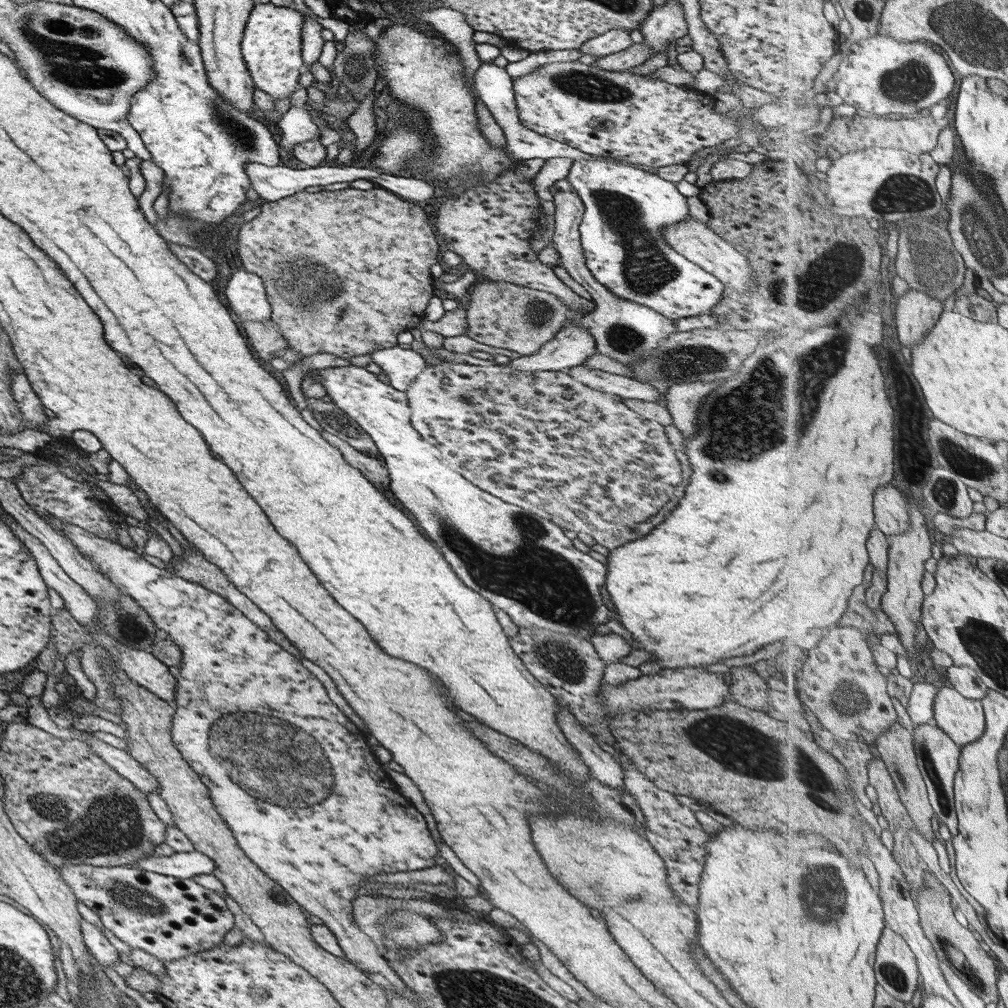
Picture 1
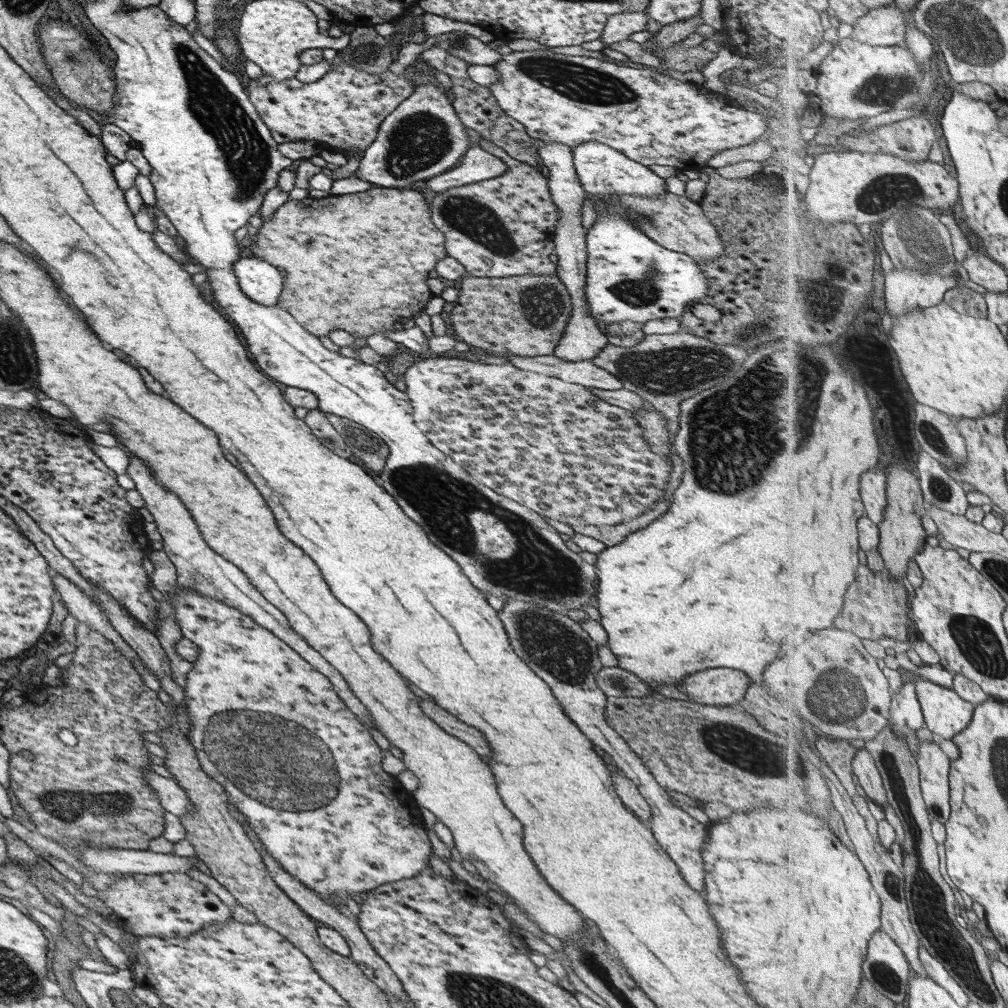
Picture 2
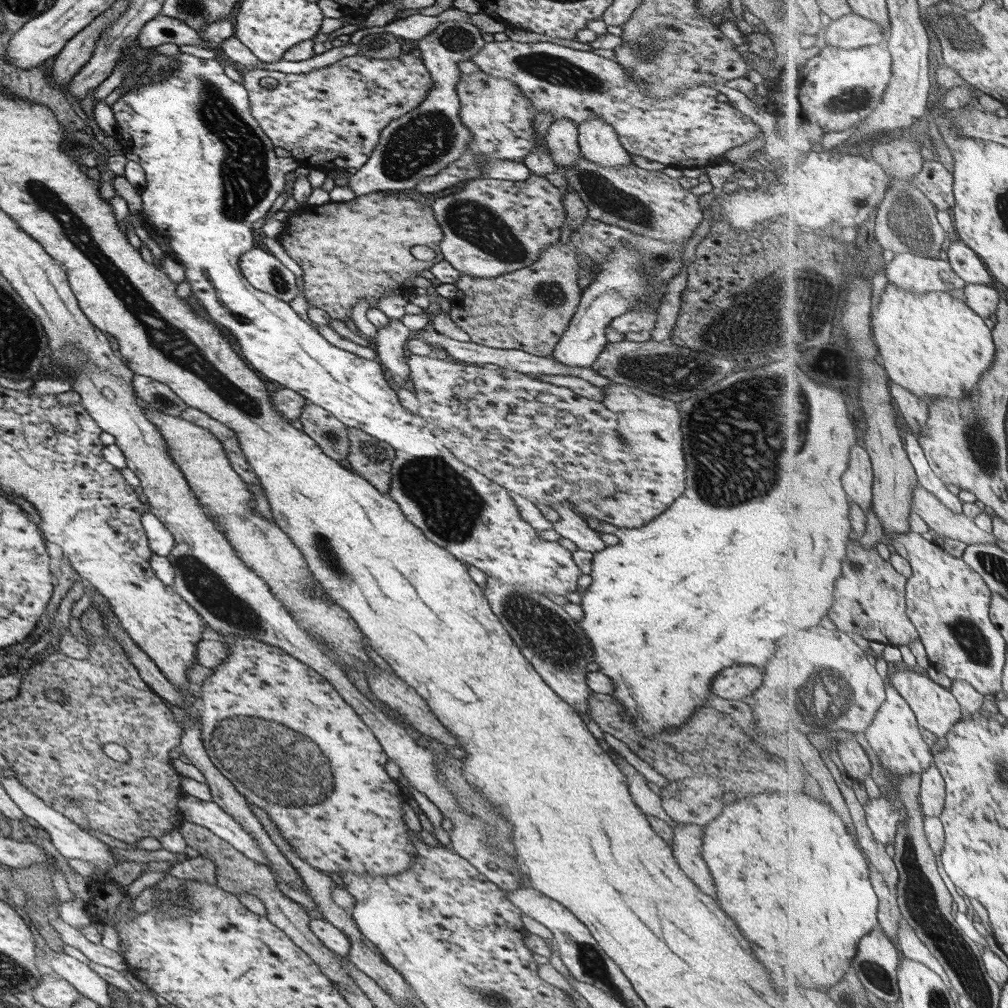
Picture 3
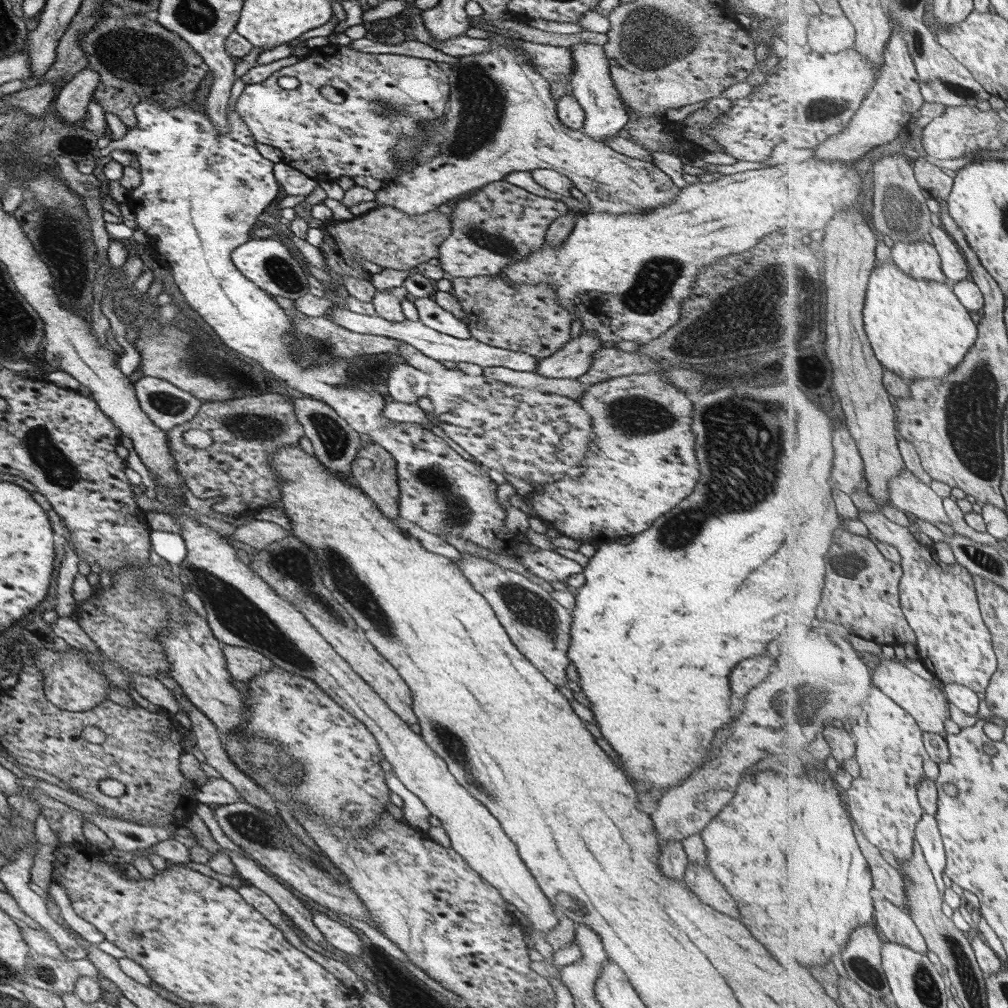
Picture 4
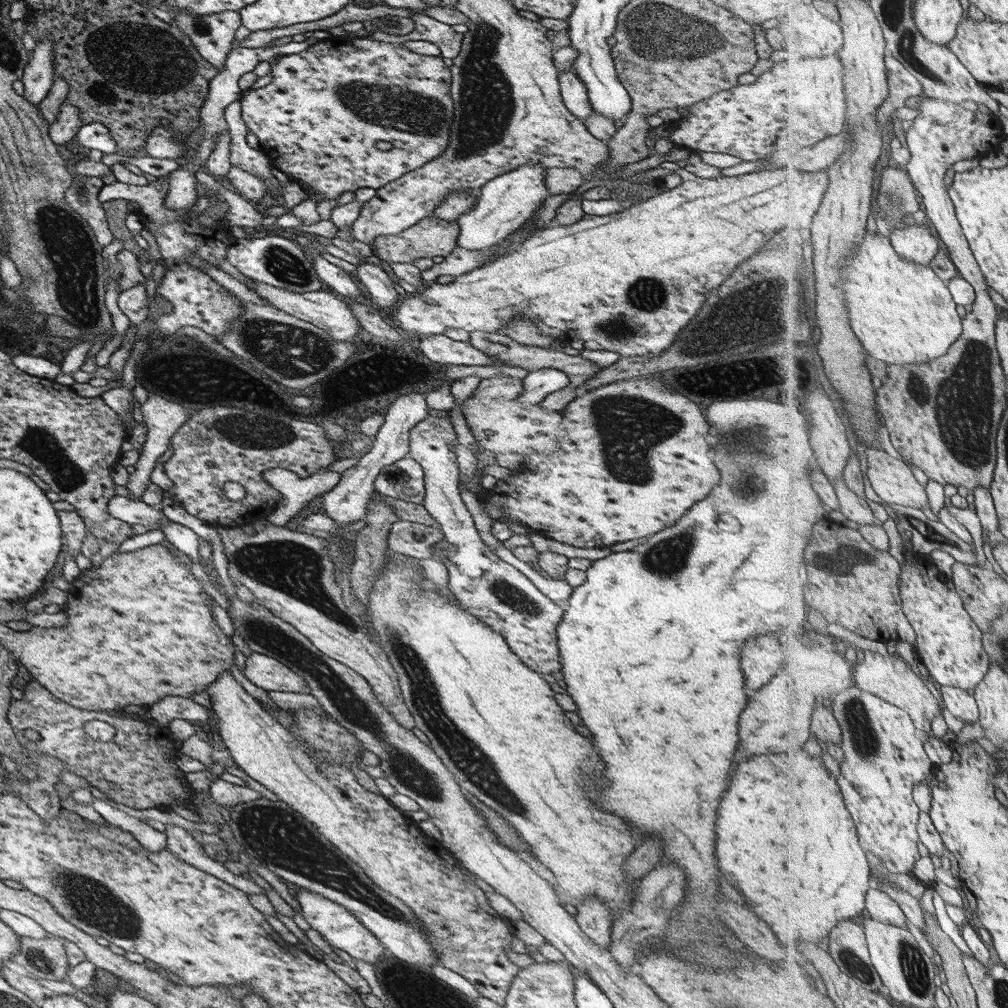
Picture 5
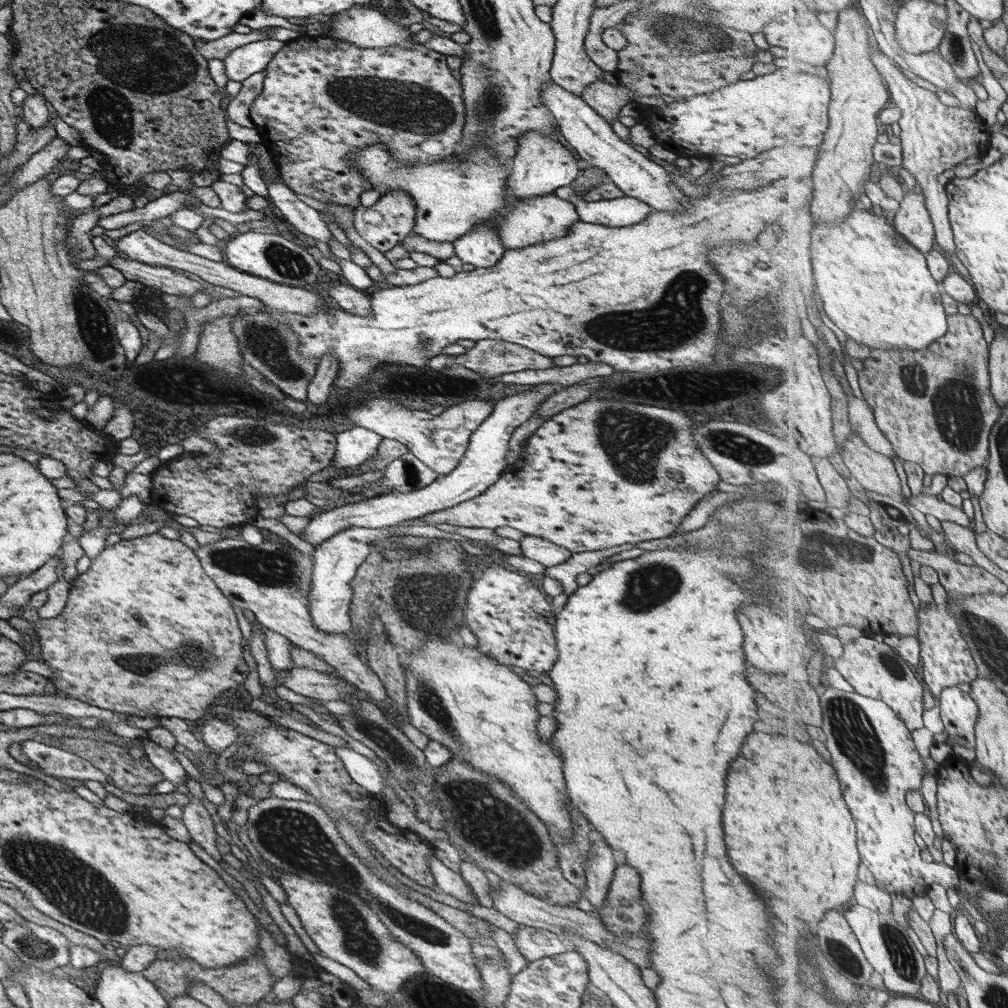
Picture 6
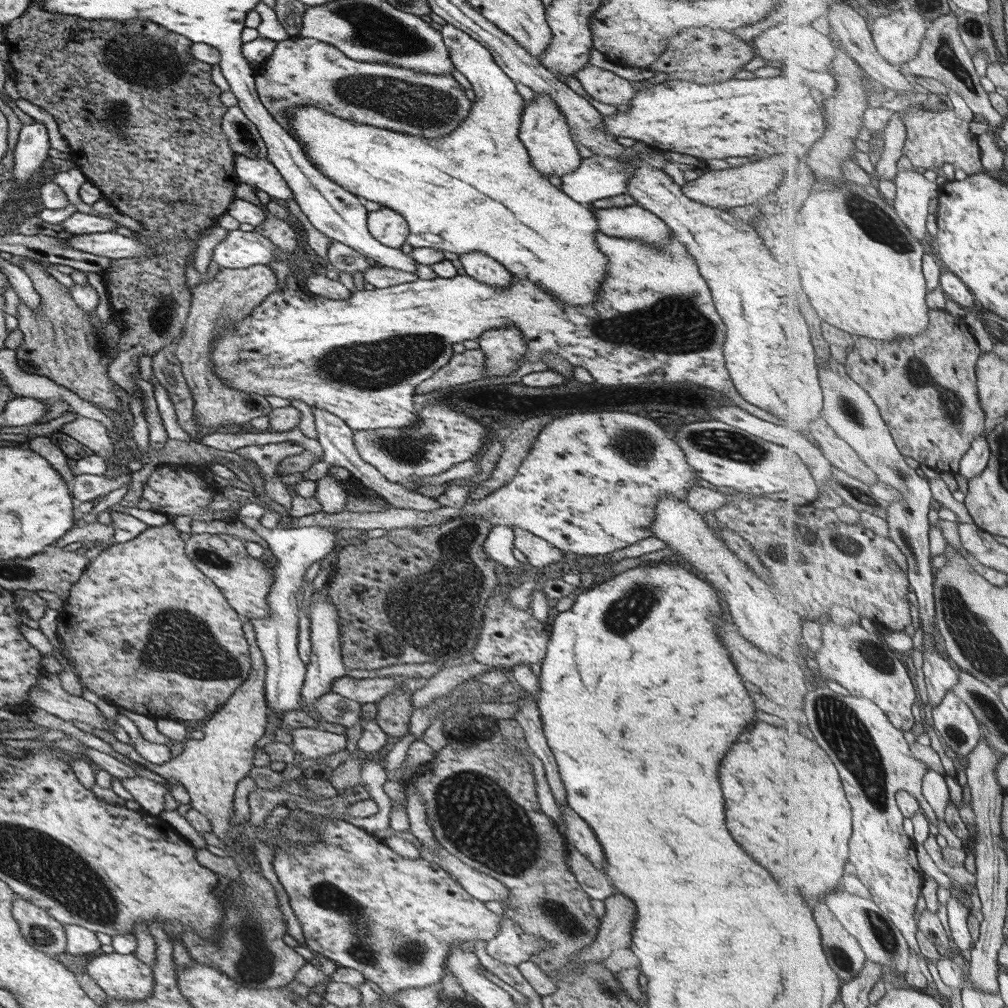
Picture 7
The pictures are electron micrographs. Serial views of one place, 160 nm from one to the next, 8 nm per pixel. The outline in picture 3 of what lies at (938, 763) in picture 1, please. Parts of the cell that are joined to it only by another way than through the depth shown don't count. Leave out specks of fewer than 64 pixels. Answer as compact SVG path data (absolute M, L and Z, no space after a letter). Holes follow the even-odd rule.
M935 763L922 775L920 801L926 816L942 815L946 805L946 782Z

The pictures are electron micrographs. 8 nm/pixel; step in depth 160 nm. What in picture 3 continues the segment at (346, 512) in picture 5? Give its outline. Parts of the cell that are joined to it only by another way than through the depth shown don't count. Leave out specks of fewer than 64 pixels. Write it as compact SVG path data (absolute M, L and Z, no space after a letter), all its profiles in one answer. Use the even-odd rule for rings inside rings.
M389 319L383 328L377 328L376 336L372 342L376 352L376 360L383 368L392 386L401 388L403 382L410 380L407 354L403 348L404 342L409 338L409 332L401 321Z

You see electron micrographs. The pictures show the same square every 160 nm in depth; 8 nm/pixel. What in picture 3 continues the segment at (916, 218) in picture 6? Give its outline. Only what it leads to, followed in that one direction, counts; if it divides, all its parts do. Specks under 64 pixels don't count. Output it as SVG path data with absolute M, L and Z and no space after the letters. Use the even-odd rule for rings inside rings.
M895 254L895 257L885 266L888 283L893 283L893 285L913 293L964 290L967 287L967 283L957 276L955 271L954 266L951 266L945 258L931 259L913 254Z

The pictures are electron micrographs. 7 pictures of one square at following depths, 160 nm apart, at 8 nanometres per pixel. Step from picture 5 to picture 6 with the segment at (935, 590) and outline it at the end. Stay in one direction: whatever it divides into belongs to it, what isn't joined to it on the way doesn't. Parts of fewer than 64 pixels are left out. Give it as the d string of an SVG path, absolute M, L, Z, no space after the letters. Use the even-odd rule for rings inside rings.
M947 604L921 605L918 610L921 641L921 656L923 662L923 679L929 686L933 696L939 701L943 690L948 687L959 687L960 684L972 684L980 674L976 660L973 658L968 640L962 633L961 625L954 618Z

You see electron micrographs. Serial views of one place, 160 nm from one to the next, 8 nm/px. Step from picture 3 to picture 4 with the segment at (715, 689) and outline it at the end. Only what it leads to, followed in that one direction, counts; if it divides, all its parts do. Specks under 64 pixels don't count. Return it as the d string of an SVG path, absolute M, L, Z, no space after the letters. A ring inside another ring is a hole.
M755 656L755 658L741 660L729 674L729 690L733 696L737 696L735 700L740 702L754 686L764 682L771 666L773 660L769 656Z

